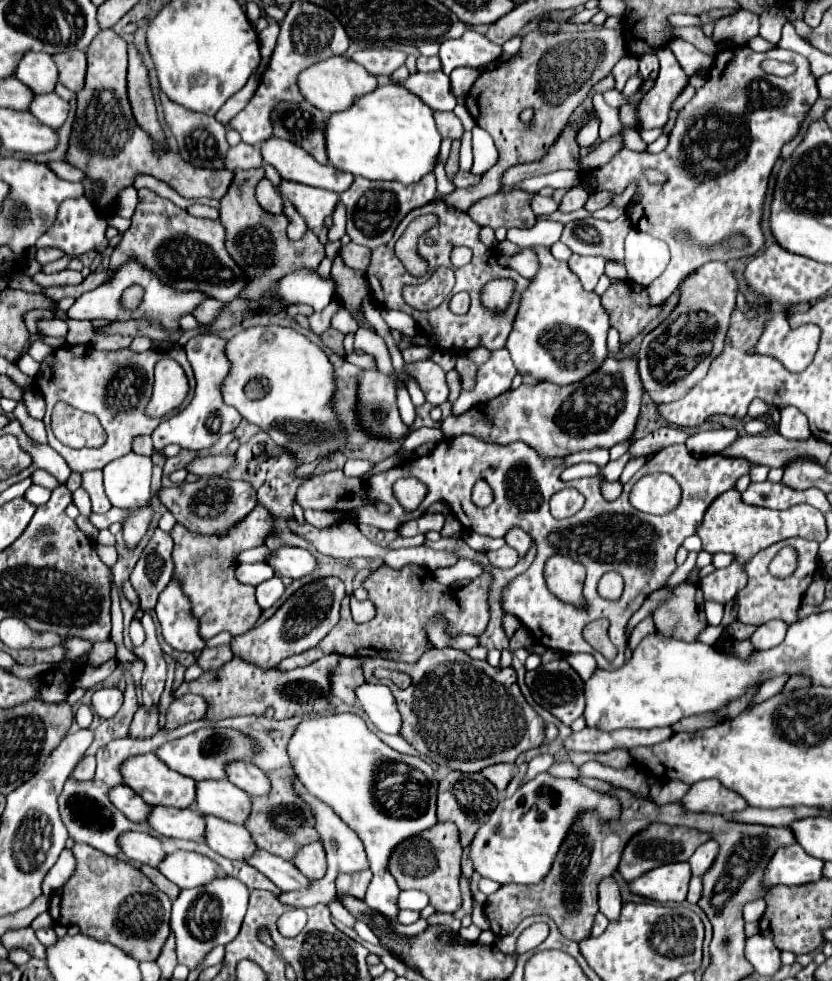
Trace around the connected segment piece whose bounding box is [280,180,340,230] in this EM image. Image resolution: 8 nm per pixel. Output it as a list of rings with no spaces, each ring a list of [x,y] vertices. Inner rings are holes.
[[[282,182],[280,192],[284,198],[294,202],[294,206],[300,210],[300,214],[306,218],[308,228],[312,230],[322,230],[326,226],[326,218],[332,216],[336,210],[336,204],[340,196],[330,190],[306,186],[300,182]]]

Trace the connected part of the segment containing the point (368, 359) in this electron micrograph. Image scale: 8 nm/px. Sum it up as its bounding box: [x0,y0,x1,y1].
[346,354,376,368]

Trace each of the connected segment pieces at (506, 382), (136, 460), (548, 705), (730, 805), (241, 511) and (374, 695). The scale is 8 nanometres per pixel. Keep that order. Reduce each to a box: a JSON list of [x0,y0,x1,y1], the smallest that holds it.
[[452,350,516,414],[104,452,152,548],[526,658,586,726],[682,780,748,814],[158,476,256,534],[356,684,402,734]]

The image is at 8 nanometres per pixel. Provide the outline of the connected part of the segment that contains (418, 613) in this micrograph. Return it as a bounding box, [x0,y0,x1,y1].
[278,564,490,670]

